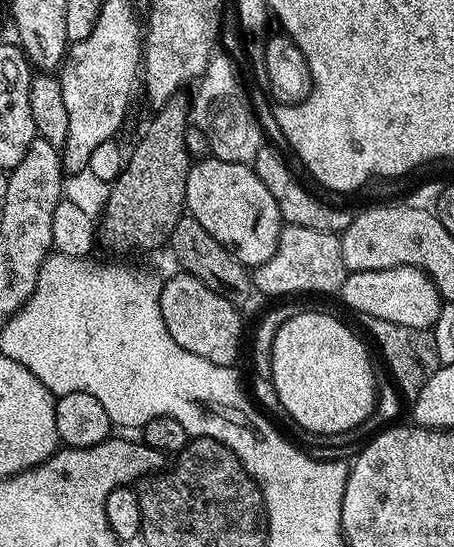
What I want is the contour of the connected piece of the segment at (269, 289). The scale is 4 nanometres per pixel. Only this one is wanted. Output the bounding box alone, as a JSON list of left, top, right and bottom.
[254,224,348,297]

